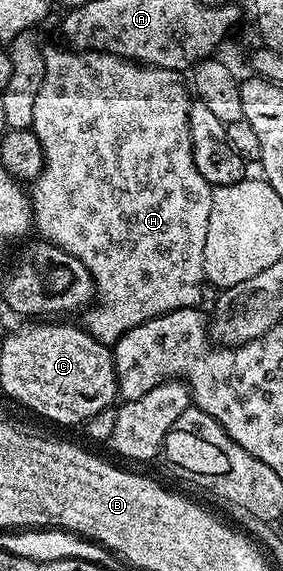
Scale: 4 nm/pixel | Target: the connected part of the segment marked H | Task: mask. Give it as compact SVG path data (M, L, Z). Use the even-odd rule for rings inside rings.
M61 46L55 47L54 50L45 50L43 88L39 88L39 96L35 96L35 116L31 129L43 148L45 163L39 176L31 183L32 225L41 233L38 235L44 241L75 256L75 260L79 260L91 272L96 304L88 307L87 329L95 340L112 344L119 341L131 328L157 318L160 314L198 305L201 286L206 285L203 244L207 244L207 220L211 220L211 196L214 187L210 186L207 180L203 180L203 176L199 176L199 168L195 168L189 135L191 94L187 86L185 91L185 86L181 83L182 75L178 71L164 70L158 66L142 66L128 58L107 54L104 50L79 50Z

